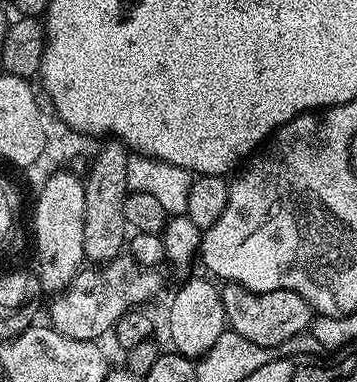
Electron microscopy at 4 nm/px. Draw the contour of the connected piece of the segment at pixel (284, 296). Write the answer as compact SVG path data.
M224 284L221 289L226 324L230 332L245 335L245 339L253 343L261 343L264 351L271 347L282 347L289 339L299 333L310 330L313 320L313 310L309 303L301 301L293 291L273 291L272 293L254 293L240 285Z

